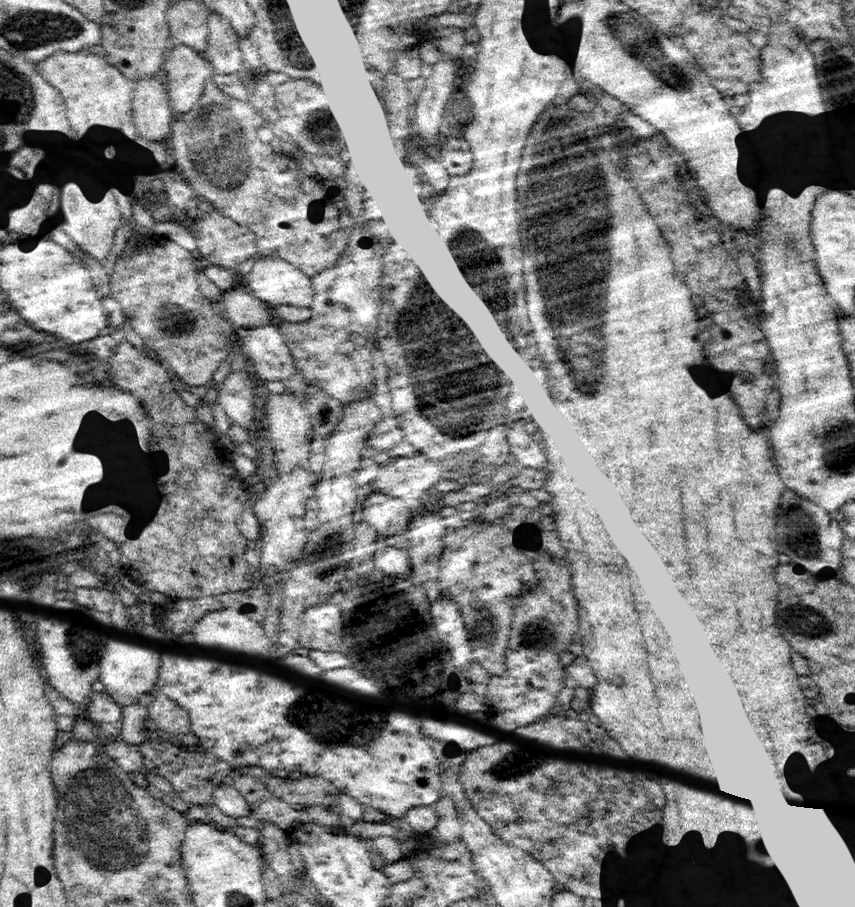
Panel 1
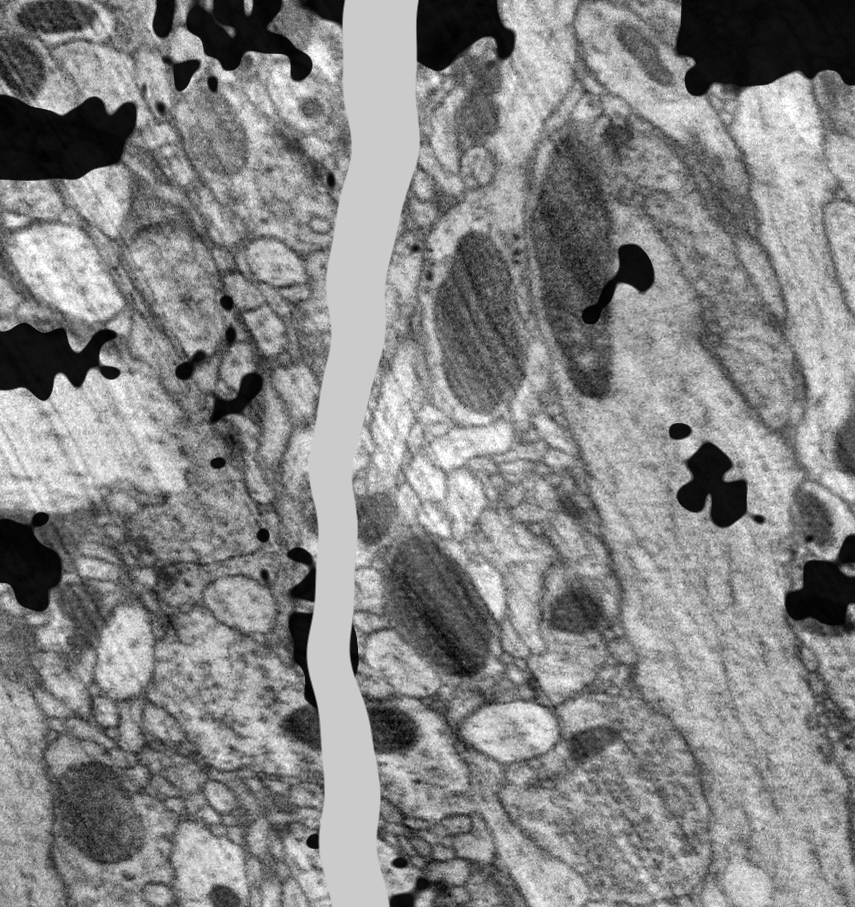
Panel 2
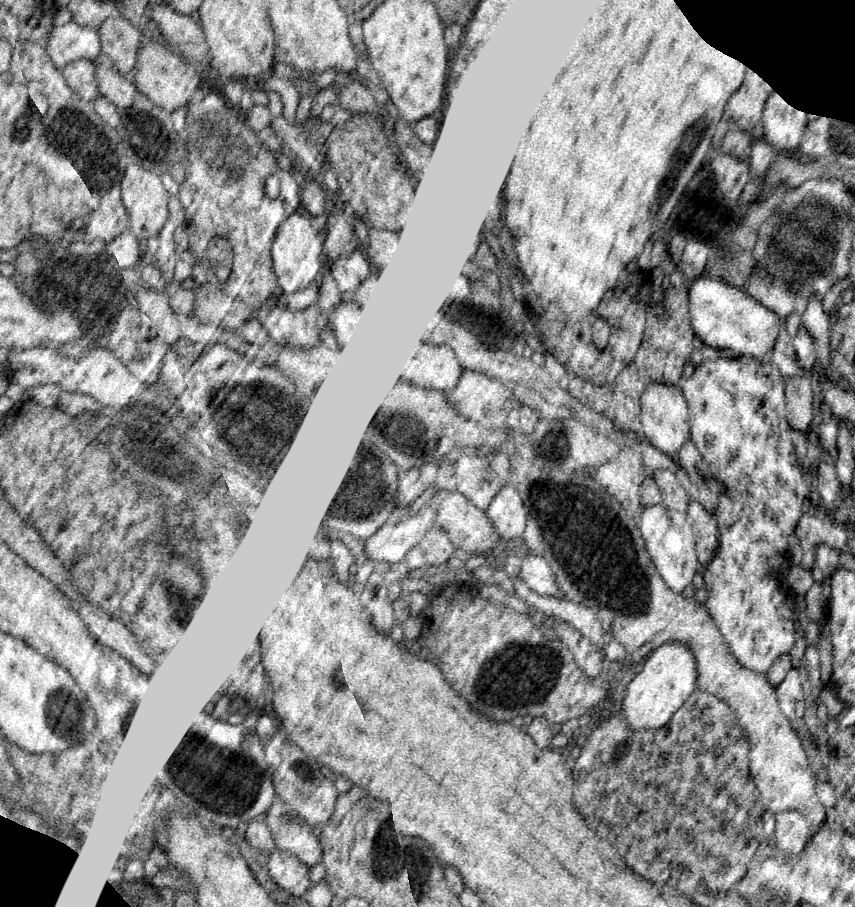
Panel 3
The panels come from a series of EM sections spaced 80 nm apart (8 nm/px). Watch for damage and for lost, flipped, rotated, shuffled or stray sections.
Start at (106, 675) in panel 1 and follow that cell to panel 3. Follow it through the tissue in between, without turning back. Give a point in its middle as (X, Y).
(724, 316)

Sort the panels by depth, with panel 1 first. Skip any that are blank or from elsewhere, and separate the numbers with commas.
1, 2, 3

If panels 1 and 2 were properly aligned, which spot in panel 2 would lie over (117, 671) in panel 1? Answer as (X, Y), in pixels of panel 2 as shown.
(110, 677)

